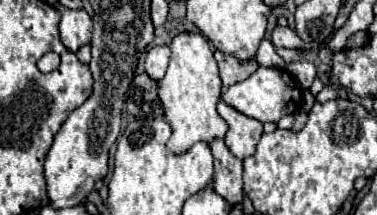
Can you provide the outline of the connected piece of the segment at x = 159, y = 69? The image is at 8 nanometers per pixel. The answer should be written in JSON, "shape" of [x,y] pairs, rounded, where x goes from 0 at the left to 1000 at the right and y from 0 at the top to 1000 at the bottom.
{"shape":[[[406,214],[390,242],[385,335],[401,353],[401,372],[422,381],[438,353],[438,326],[443,326],[443,298],[448,298],[448,260],[454,260],[448,214]]]}

